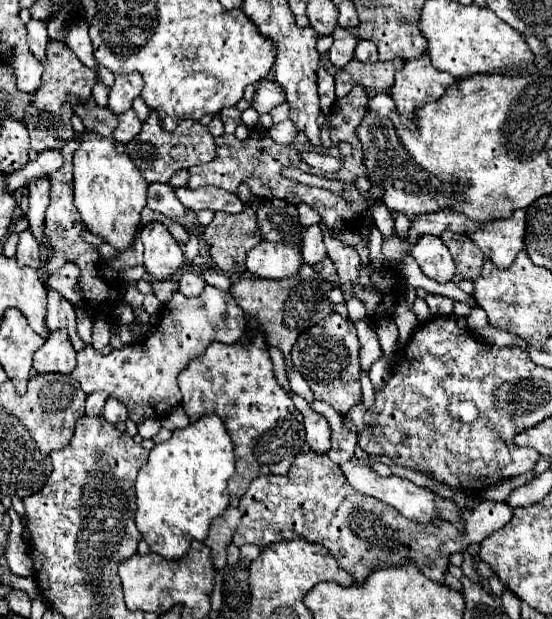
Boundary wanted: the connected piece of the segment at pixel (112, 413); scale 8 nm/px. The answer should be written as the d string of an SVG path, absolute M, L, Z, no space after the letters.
M107 399L107 403L105 403L105 411L103 411L103 417L105 417L109 423L127 421L125 405L121 405L117 399Z

